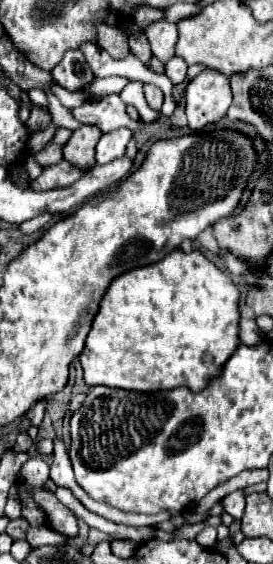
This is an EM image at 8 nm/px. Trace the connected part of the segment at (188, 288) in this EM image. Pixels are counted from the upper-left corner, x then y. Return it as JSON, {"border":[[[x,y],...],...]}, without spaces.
{"border":[[[176,249],[162,261],[142,269],[132,269],[112,281],[100,303],[100,311],[92,321],[86,347],[80,355],[84,381],[88,385],[120,387],[128,391],[168,391],[176,387],[188,387],[192,393],[200,391],[212,377],[222,373],[226,359],[238,349],[238,323],[240,291],[232,279],[200,251],[182,253]]]}

